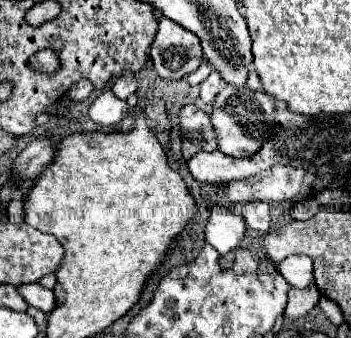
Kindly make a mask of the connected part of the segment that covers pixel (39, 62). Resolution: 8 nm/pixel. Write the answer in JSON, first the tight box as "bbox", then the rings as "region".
{"bbox":[30,49,60,75],"region":[[[42,49],[36,55],[32,55],[30,67],[32,67],[32,71],[42,73],[42,75],[54,75],[56,71],[60,71],[60,59],[58,59],[56,51]]]}

